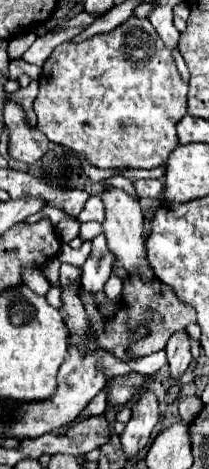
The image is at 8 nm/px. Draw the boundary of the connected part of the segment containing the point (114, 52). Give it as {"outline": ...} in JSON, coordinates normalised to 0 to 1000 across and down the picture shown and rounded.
{"outline":[[[612,38],[593,51],[574,51],[565,60],[545,60],[536,68],[507,68],[507,72],[459,72],[450,81],[431,85],[402,85],[383,94],[287,94],[230,124],[230,132],[211,136],[211,149],[201,149],[201,162],[191,162],[191,196],[182,196],[182,209],[163,217],[163,239],[182,247],[182,273],[191,281],[211,281],[230,290],[239,303],[258,307],[287,307],[287,311],[316,311],[335,316],[344,324],[364,328],[402,328],[402,337],[459,354],[459,358],[756,358],[756,354],[785,354],[794,350],[794,337],[813,333],[813,324],[852,311],[852,290],[842,290],[842,264],[861,260],[861,252],[890,243],[890,230],[900,230],[900,175],[880,175],[861,166],[861,154],[833,136],[833,124],[813,115],[813,107],[785,98],[775,81],[756,77],[756,68],[737,64],[737,55],[689,38]]]}

